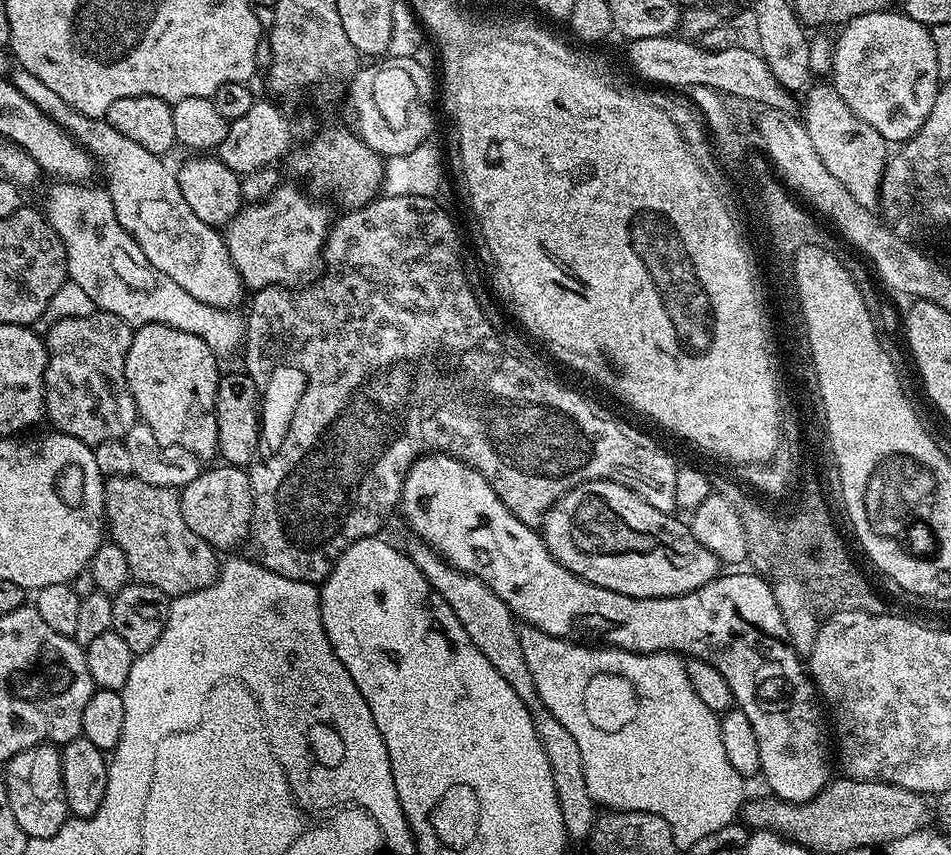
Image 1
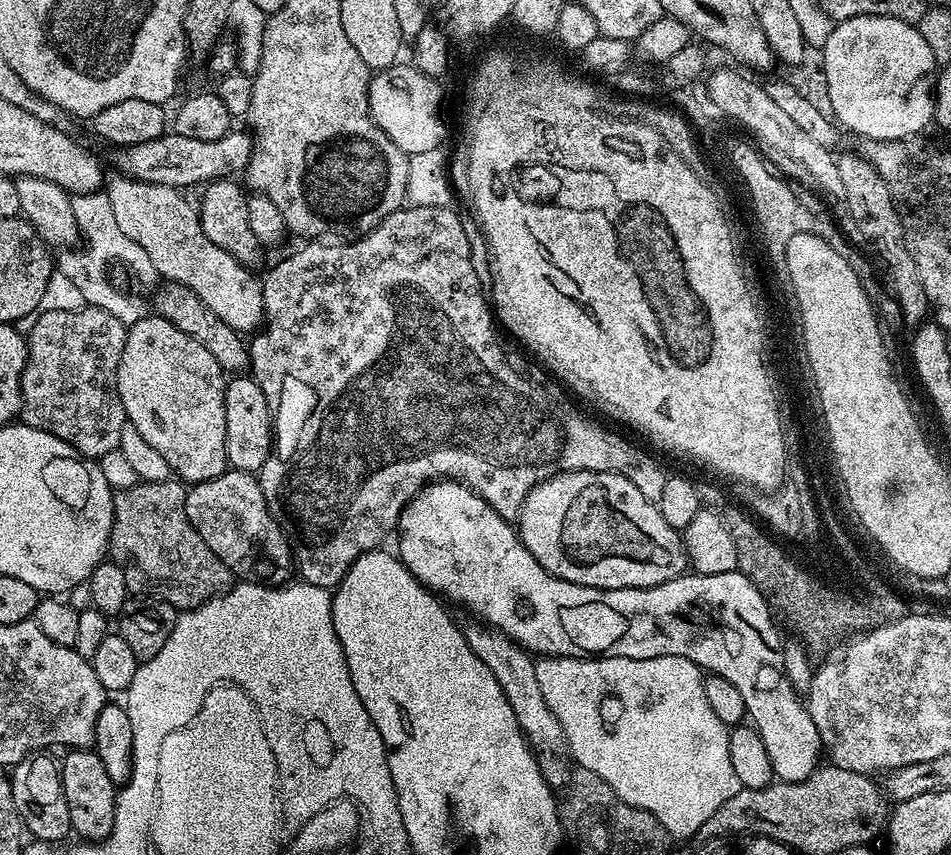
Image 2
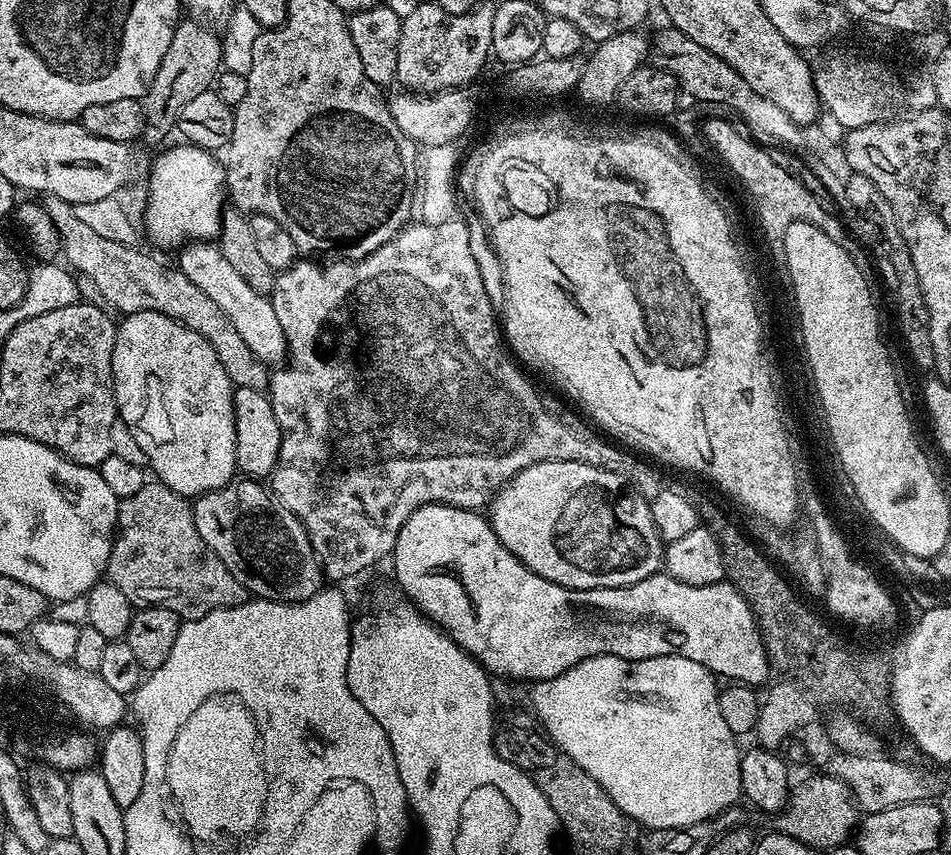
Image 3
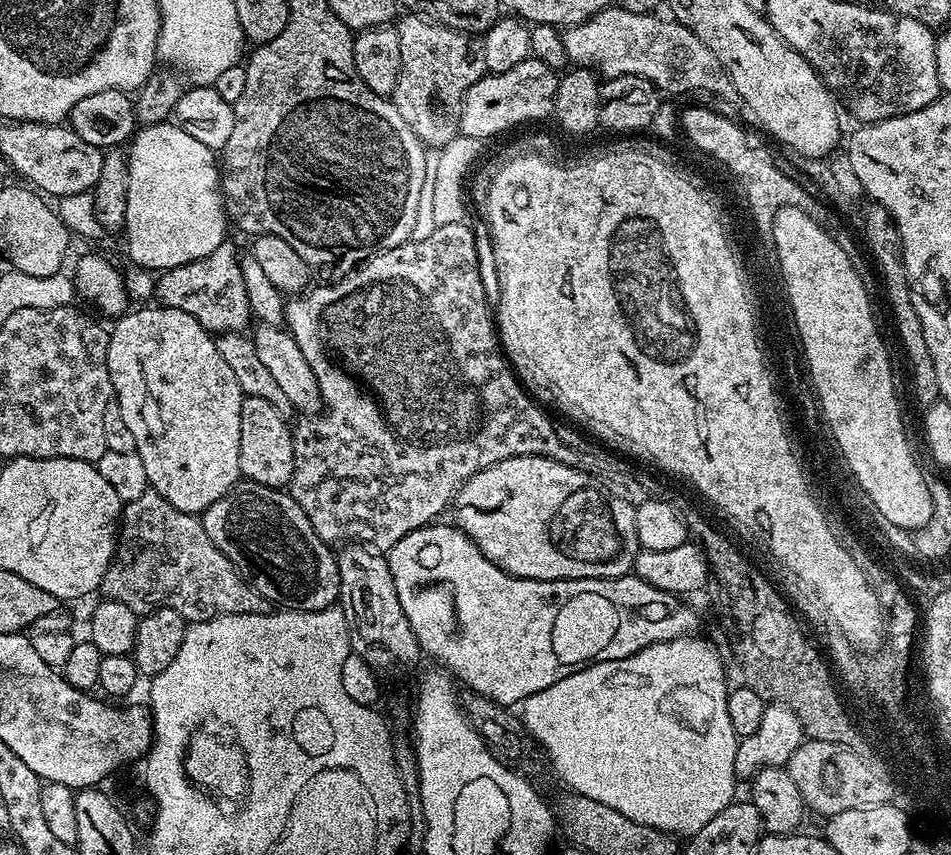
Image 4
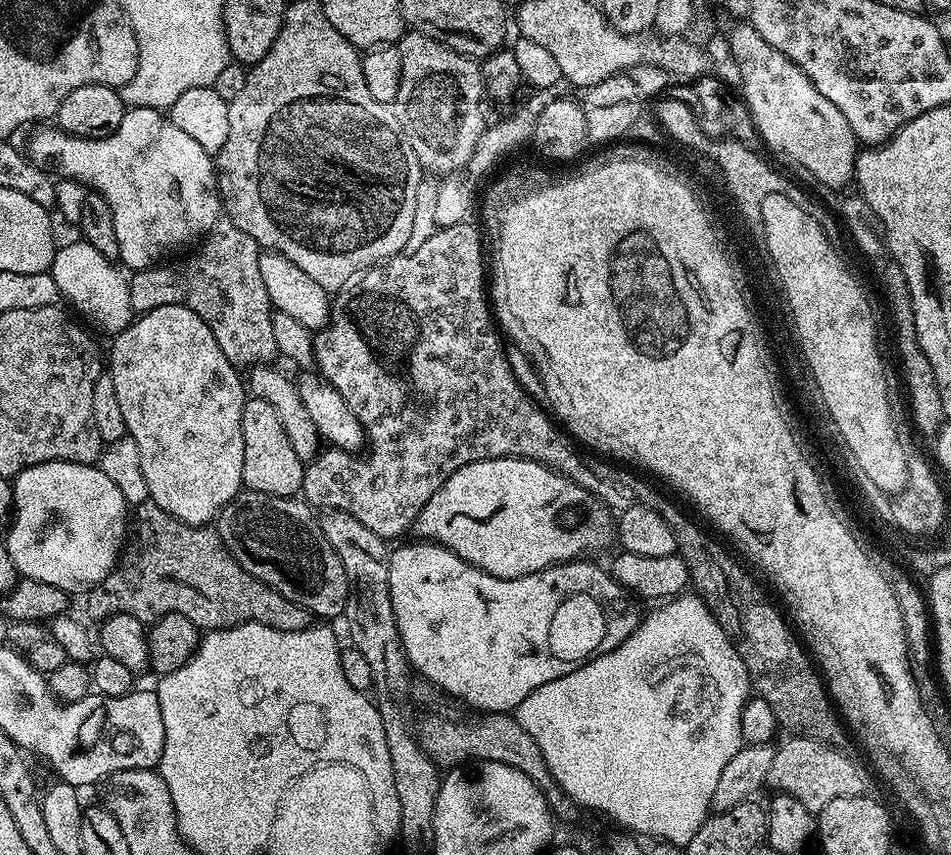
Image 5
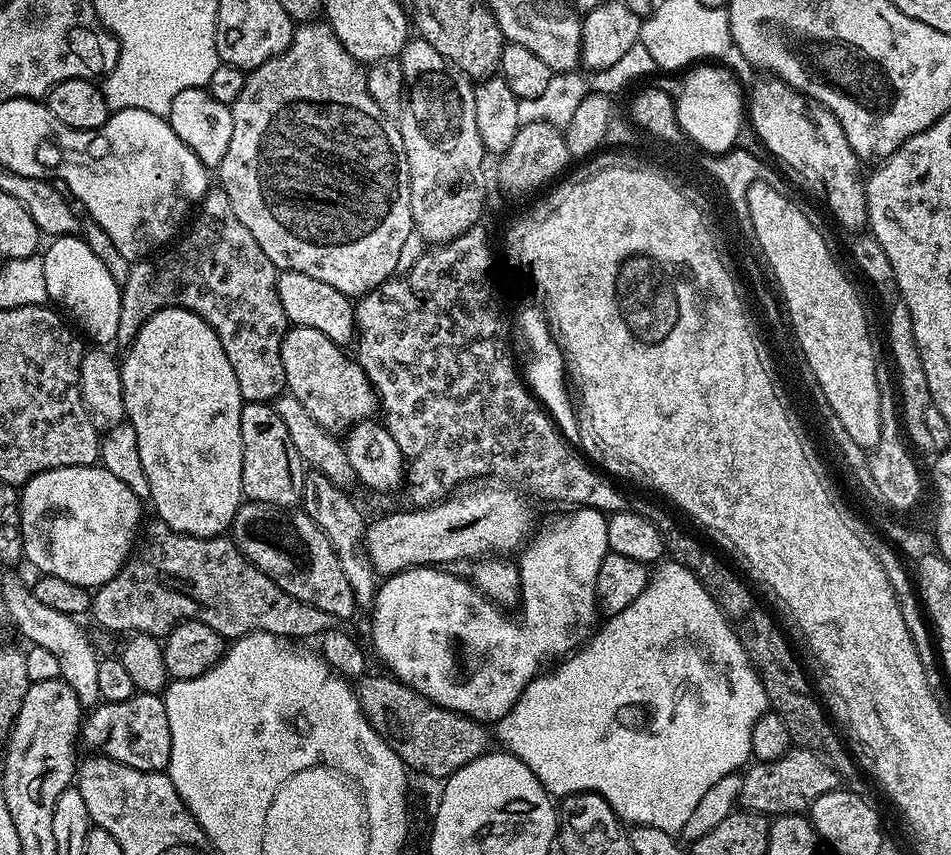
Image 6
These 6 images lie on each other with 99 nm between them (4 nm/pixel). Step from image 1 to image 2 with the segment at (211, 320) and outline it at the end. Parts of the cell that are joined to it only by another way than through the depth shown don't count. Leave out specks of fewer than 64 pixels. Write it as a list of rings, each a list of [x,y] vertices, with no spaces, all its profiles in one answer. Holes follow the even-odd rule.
[[[97,190],[87,192],[81,196],[73,195],[72,213],[76,219],[76,231],[82,244],[84,240],[84,249],[81,252],[72,252],[76,250],[65,251],[61,255],[65,255],[61,260],[59,257],[58,270],[62,274],[66,274],[66,278],[70,278],[70,282],[74,282],[74,286],[78,286],[78,291],[82,293],[82,298],[87,307],[106,310],[106,314],[114,314],[114,318],[118,318],[118,322],[122,322],[126,326],[138,322],[146,314],[146,308],[144,308],[143,302],[136,296],[127,296],[126,293],[119,292],[112,285],[112,280],[108,277],[108,264],[125,264],[138,279],[144,280],[152,272],[152,263],[150,262],[150,258],[146,258],[146,250],[142,250],[142,246],[138,246],[138,242],[133,242],[132,239],[126,238],[126,234],[122,234],[122,230],[118,226],[118,221],[114,218],[114,209],[110,206],[110,198],[108,197],[107,191]]]

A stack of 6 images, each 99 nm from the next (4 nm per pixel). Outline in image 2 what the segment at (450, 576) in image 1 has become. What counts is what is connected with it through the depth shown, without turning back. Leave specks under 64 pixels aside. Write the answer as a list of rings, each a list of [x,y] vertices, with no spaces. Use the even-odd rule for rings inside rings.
[[[483,622],[472,623],[476,624],[467,625],[464,628],[464,637],[470,650],[474,650],[474,654],[478,654],[482,662],[486,662],[490,674],[498,678],[498,686],[502,686],[502,694],[506,694],[506,702],[510,702],[510,710],[514,710],[514,718],[518,718],[518,726],[524,733],[525,740],[540,761],[542,778],[553,790],[559,789],[573,775],[574,764],[571,759],[566,758],[569,755],[568,739],[562,730],[562,722],[554,718],[554,710],[546,706],[542,686],[538,686],[536,660],[533,653],[527,652],[521,644],[515,644],[499,628],[489,628]]]

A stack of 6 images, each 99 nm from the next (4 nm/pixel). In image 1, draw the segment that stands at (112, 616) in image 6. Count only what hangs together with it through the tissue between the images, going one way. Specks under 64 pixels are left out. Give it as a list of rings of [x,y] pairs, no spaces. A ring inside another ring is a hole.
[[[133,475],[107,477],[104,482],[104,515],[107,535],[111,543],[122,546],[122,554],[126,554],[133,581],[158,586],[158,590],[170,598],[185,596],[216,583],[222,567],[221,557],[216,557],[219,556],[217,549],[211,548],[202,538],[198,538],[198,534],[194,534],[194,530],[190,530],[190,526],[186,526],[177,489],[154,486]]]

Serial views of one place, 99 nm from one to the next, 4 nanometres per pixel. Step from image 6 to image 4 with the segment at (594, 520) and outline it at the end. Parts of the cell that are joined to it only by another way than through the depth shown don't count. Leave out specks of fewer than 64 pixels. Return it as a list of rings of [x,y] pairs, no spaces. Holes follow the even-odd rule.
[[[433,522],[425,524],[424,527],[406,534],[394,545],[387,549],[386,559],[390,566],[390,574],[394,578],[394,590],[398,590],[398,602],[402,602],[402,610],[406,614],[406,622],[410,622],[410,630],[414,630],[416,641],[420,643],[421,653],[433,656],[435,663],[439,667],[452,673],[453,677],[467,691],[476,692],[480,696],[490,698],[494,702],[505,706],[519,705],[530,694],[538,694],[538,690],[546,690],[546,686],[554,686],[562,678],[574,674],[586,664],[594,664],[597,660],[621,660],[627,656],[633,656],[636,652],[641,652],[644,648],[649,648],[651,644],[664,644],[667,640],[677,640],[679,636],[687,636],[695,633],[700,620],[696,617],[696,612],[681,597],[672,592],[663,592],[650,582],[638,578],[634,574],[619,576],[613,580],[595,580],[594,578],[582,578],[581,580],[527,580],[511,576],[509,572],[503,572],[490,558],[478,550],[478,546],[461,528],[453,526],[451,523],[440,524]]]

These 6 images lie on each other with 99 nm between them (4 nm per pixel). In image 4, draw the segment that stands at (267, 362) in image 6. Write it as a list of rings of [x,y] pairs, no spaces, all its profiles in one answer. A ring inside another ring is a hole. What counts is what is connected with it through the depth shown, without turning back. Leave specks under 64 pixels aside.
[[[225,242],[222,246],[218,246],[218,250],[214,250],[214,254],[206,254],[206,258],[161,271],[156,280],[155,299],[165,308],[177,308],[190,314],[202,327],[207,328],[213,334],[221,332],[243,333],[253,323],[254,317],[250,298],[246,294],[246,282],[242,280],[241,259],[241,253],[236,253],[232,242]]]

